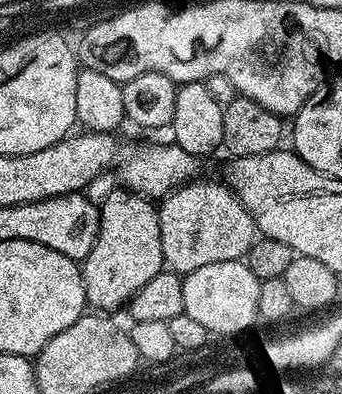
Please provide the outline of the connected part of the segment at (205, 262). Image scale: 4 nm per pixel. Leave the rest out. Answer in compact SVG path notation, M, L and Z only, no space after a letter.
M196 178L190 184L183 184L170 196L164 196L158 205L161 222L161 254L163 263L172 272L186 274L193 270L201 270L201 266L209 266L213 262L229 262L243 260L251 243L257 239L255 219L245 210L245 206L235 197L226 183L215 180Z

